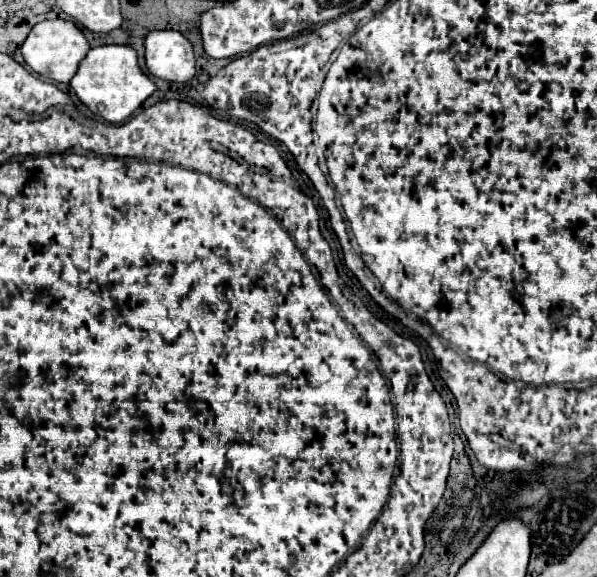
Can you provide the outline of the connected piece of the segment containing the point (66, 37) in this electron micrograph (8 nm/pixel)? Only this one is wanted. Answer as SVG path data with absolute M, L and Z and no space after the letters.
M61 18L43 20L35 24L21 46L23 60L29 64L29 68L35 74L49 78L53 82L61 82L61 84L69 84L73 74L77 72L79 62L85 58L87 52L89 52L89 42L83 36L83 32L73 22L61 20Z

